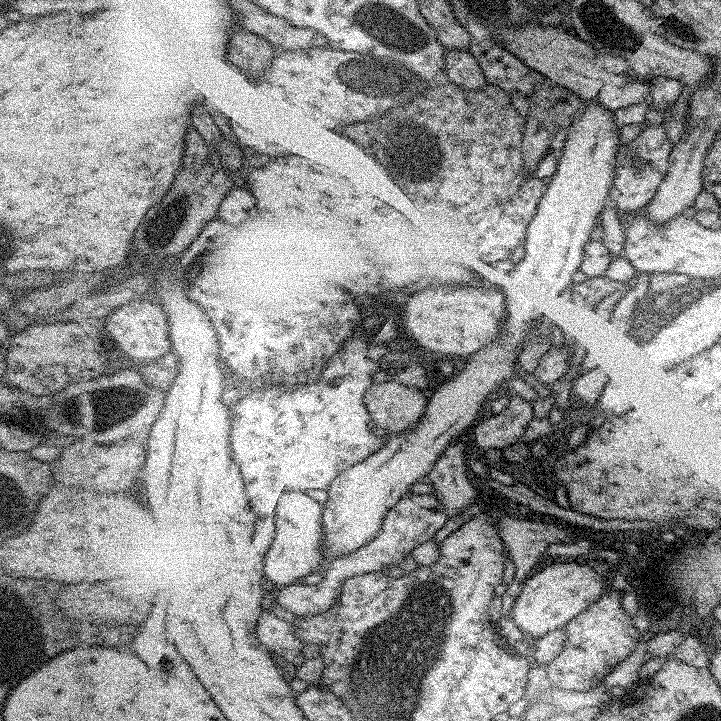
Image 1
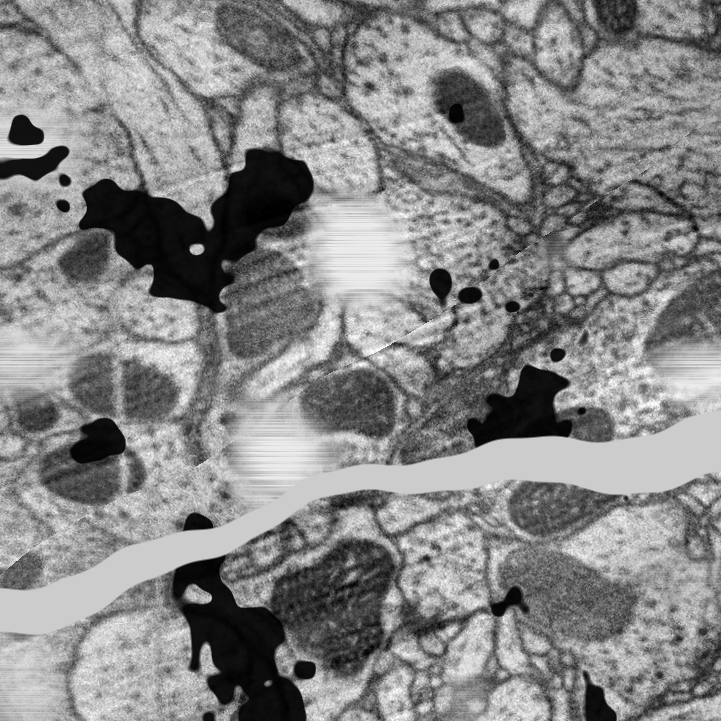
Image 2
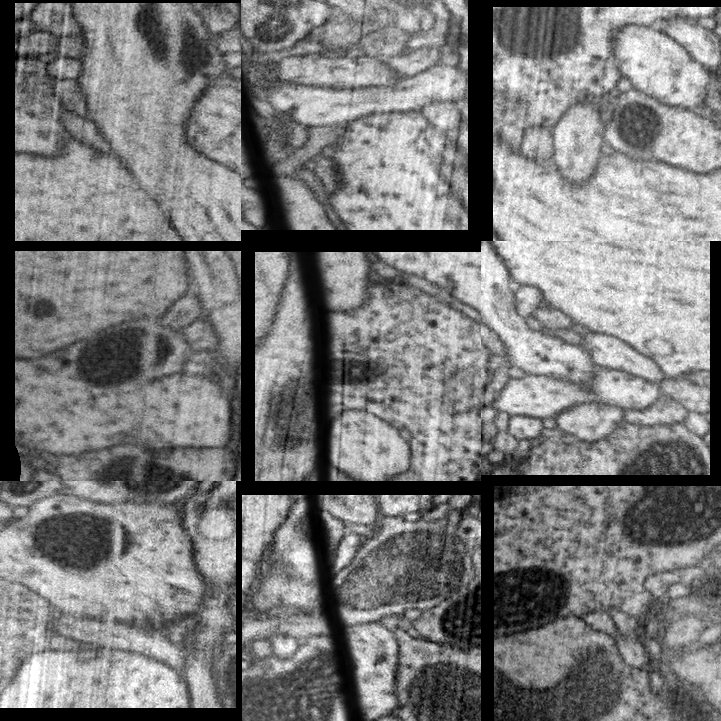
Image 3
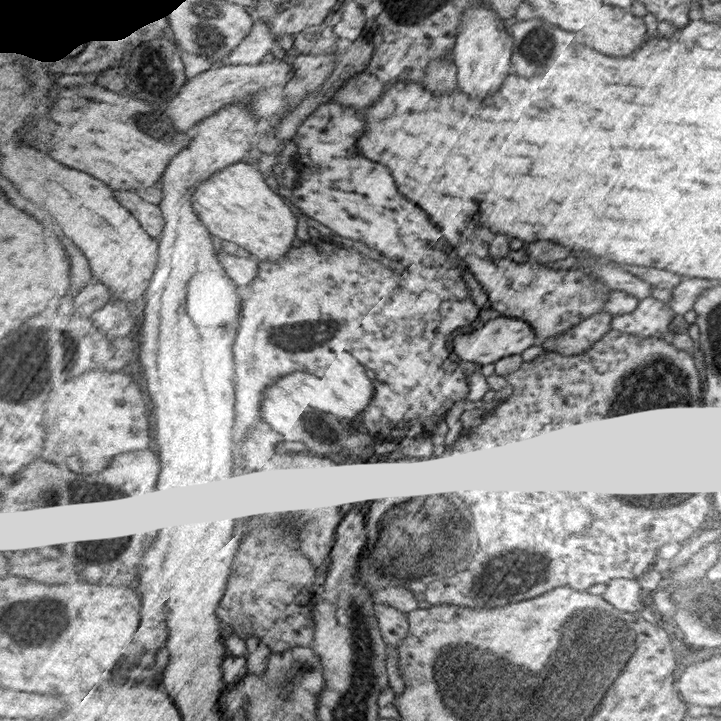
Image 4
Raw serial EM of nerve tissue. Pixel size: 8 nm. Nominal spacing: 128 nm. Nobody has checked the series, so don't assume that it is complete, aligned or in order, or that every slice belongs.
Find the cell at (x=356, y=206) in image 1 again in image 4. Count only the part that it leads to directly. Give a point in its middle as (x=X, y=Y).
(x=239, y=203)

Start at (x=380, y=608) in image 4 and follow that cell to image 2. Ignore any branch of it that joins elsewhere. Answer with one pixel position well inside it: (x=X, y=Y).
(x=446, y=562)

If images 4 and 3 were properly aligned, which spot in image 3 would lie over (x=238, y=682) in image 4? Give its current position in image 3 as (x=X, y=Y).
(x=254, y=684)

